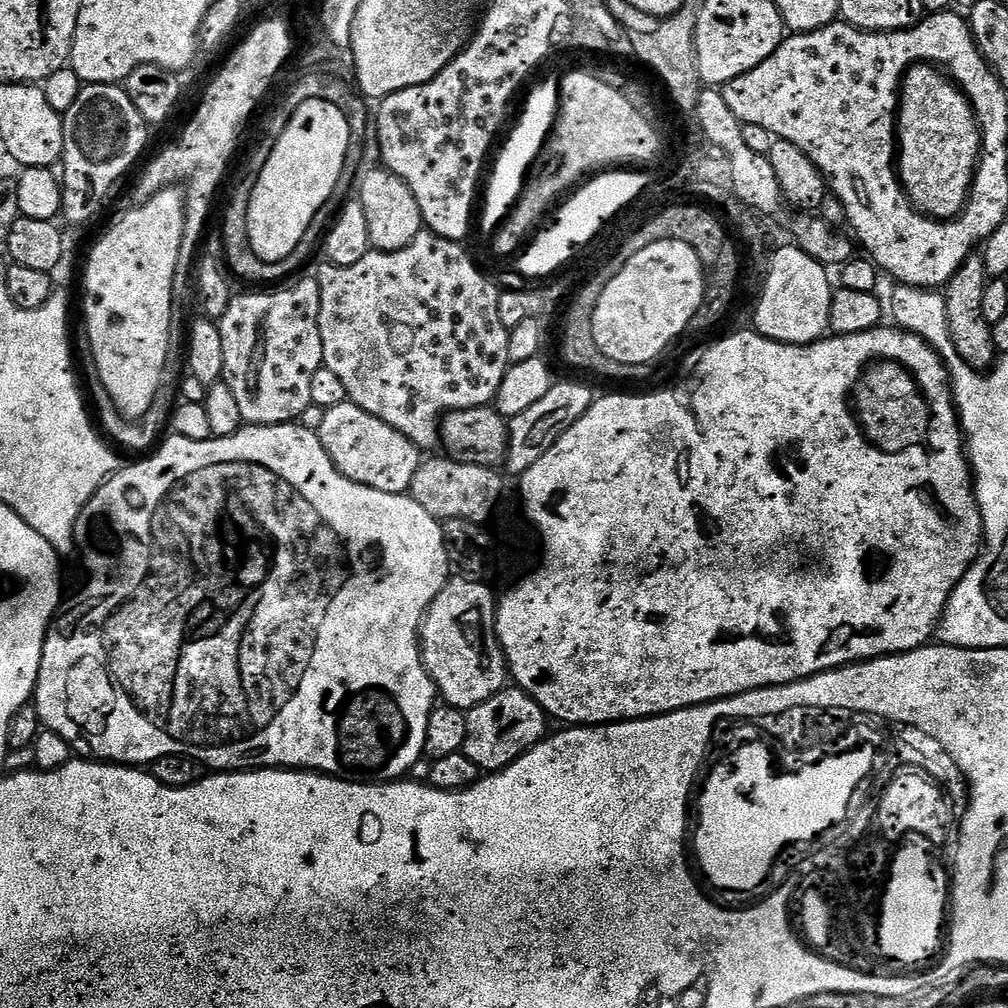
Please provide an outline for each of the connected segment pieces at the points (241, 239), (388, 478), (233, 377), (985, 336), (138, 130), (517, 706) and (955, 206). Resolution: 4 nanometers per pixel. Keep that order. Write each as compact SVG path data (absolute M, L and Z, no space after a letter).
M350 134L350 146L346 154L346 162L342 166L342 174L338 174L338 186L334 186L334 194L330 194L330 198L326 198L326 202L322 206L322 210L318 210L318 214L314 218L314 222L310 222L310 230L306 230L306 234L302 238L302 242L294 250L294 254L290 254L282 262L266 263L259 260L254 254L254 250L244 252L244 243L248 240L248 236L240 236L240 208L223 209L224 215L224 256L228 259L228 264L232 267L231 275L233 277L241 276L244 280L249 280L252 286L272 286L275 280L284 280L287 276L295 277L300 267L311 258L315 252L321 247L322 241L328 234L329 228L336 223L336 218L348 203L353 195L354 189L357 187L358 181L362 175L362 169L365 167L364 155L368 152L370 146L370 136L355 136Z
M345 402L333 408L323 409L318 435L326 454L334 466L346 478L367 488L382 490L386 494L404 494L414 482L414 476L422 463L421 449L406 438L394 426L366 414L357 404Z
M315 278L297 279L293 288L285 292L276 290L252 290L249 296L233 295L229 309L218 323L222 334L223 383L237 400L245 425L291 424L301 419L307 408L313 407L310 398L310 382L314 374L324 367L322 358L322 334L318 330L320 291Z
M973 254L962 264L958 274L954 274L954 278L950 278L950 282L942 289L942 295L946 302L948 333L954 342L956 353L971 368L977 370L991 369L998 359L996 343L992 337L992 325L988 324L986 317L982 315L982 298L986 295L989 279L983 255Z
M84 84L78 94L78 102L70 106L64 117L64 190L63 219L72 224L88 224L104 208L104 199L112 187L135 166L148 144L150 125L138 114L138 106L130 102L130 94L120 84Z
M506 686L486 702L467 709L466 742L462 751L480 767L481 773L501 772L510 762L529 752L549 735L550 717L544 707L519 686Z
M917 64L904 75L900 86L898 175L912 207L934 220L952 220L968 202L982 145L976 111L961 88L941 69Z

